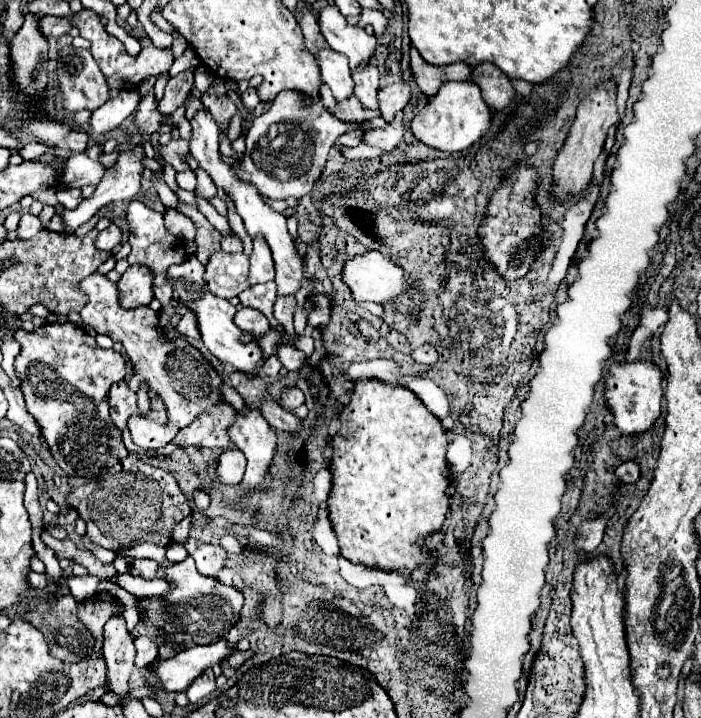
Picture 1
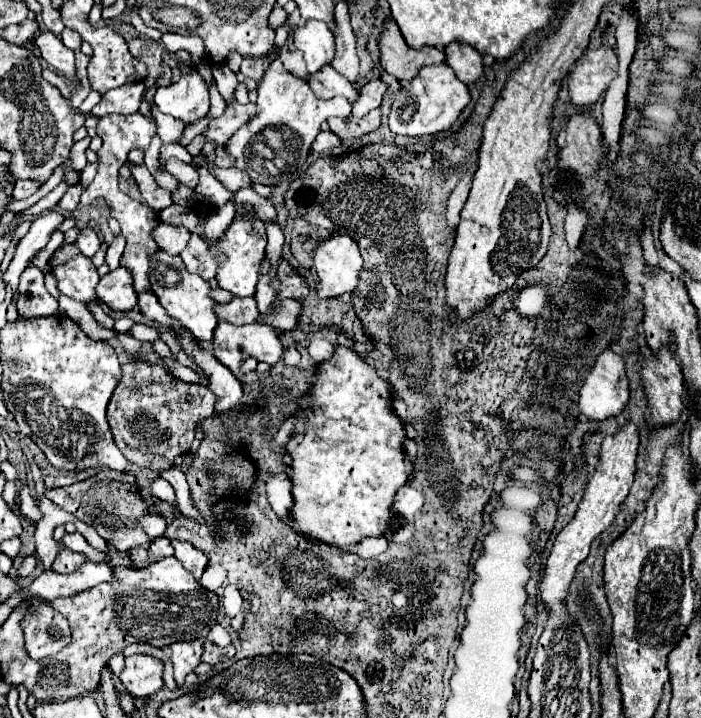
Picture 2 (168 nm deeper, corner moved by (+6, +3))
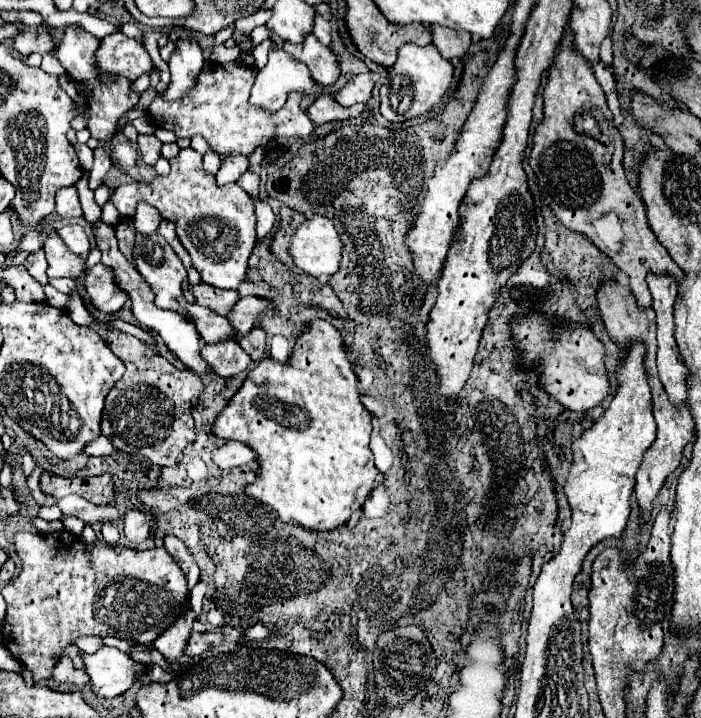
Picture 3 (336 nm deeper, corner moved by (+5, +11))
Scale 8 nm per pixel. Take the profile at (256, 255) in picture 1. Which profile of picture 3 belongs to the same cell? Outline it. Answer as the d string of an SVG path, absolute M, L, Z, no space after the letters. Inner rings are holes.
M192 148L180 150L180 154L170 160L168 176L118 186L112 196L120 216L132 216L140 200L152 204L162 220L176 224L176 236L190 254L192 266L200 272L202 282L224 290L236 290L244 282L246 262L256 244L254 204L238 184L218 186L214 174L204 172L202 154Z

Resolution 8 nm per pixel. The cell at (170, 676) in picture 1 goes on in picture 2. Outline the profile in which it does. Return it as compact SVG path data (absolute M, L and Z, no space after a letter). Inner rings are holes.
M149 654L127 656L121 682L133 698L147 698L163 688L163 662Z

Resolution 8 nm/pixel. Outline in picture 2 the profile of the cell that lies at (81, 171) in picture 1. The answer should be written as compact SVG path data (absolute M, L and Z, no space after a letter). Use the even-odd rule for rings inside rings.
M17 180L13 186L13 198L15 200L23 200L33 196L37 190L41 188L41 184L37 180Z

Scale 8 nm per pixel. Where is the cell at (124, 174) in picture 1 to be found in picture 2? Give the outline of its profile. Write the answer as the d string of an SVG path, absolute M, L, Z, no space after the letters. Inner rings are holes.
M47 210L43 212L39 218L33 220L33 226L31 230L27 232L27 236L21 238L21 242L17 244L17 250L15 250L15 256L3 276L3 280L9 284L9 290L11 290L11 296L13 296L13 302L19 300L19 276L21 272L27 268L29 264L29 258L33 258L39 250L45 248L45 244L49 242L51 234L61 226L61 222L65 220L65 216L57 210Z

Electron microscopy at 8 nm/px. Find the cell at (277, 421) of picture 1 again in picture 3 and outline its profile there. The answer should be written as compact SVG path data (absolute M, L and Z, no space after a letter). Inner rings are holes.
M180 298L178 304L180 304L180 308L186 310L186 314L188 314L186 320L194 322L196 332L198 332L198 336L204 342L216 344L216 340L228 340L228 338L232 338L234 330L232 330L230 322L224 316L212 312L210 308L204 308L204 306L198 306L198 304L190 304L184 298Z

